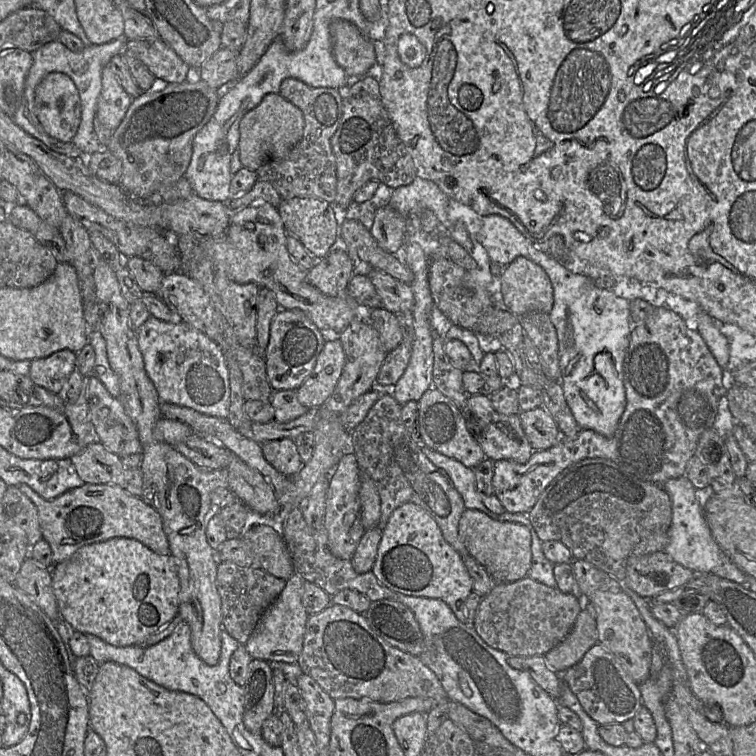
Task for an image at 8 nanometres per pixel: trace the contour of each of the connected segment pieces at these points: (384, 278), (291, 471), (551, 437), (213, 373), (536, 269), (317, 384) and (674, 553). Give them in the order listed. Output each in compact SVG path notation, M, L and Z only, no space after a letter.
M369 269L368 276L380 297L381 308L394 314L412 311L414 295L410 284L375 269Z
M282 438L264 443L262 450L267 462L286 477L294 476L304 465L294 439Z
M543 408L519 413L523 431L534 450L545 450L552 447L561 437L560 430Z
M151 316L137 331L145 371L162 402L190 408L207 416L227 419L230 384L220 346L201 331L179 320L165 322Z
M525 257L515 258L498 279L502 303L512 314L549 314L553 308L553 287L542 267Z
M325 342L310 375L295 390L297 399L307 409L320 408L332 395L345 365L342 343Z
M686 475L667 480L661 487L669 494L672 502L672 522L667 531L669 541L665 552L682 566L696 575L713 574L743 586L750 587L747 574L734 565L714 540L707 524L704 509L698 497L698 489Z

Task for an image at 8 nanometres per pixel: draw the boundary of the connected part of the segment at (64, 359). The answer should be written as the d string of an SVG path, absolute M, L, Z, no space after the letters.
M63 349L31 361L29 378L47 391L58 394L76 369L77 353Z

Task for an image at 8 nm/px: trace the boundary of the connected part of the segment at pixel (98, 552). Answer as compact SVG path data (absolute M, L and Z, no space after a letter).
M116 537L110 540L99 542L80 548L74 555L52 567L52 587L57 600L59 614L61 619L68 622L76 631L86 634L95 635L113 646L132 646L141 645L152 634L159 631L160 628L169 624L176 616L179 615L179 559L173 555L160 555L149 549L143 543L136 539Z

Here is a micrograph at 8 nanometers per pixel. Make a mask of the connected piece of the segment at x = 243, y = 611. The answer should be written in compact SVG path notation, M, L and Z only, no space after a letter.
M227 561L219 562L217 583L222 601L223 628L244 645L255 631L264 613L281 595L286 582L261 568L239 566Z

